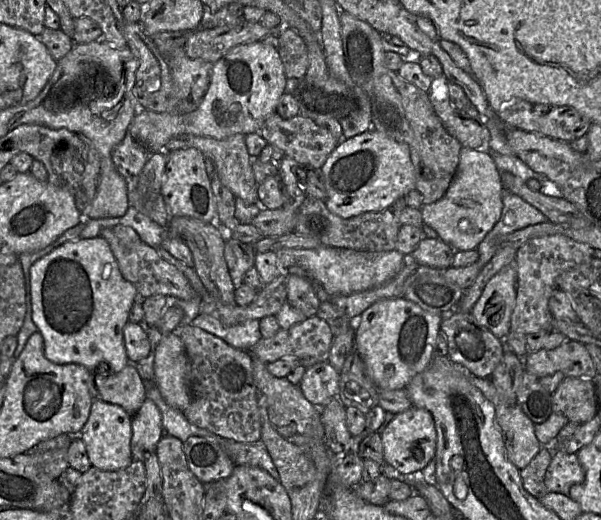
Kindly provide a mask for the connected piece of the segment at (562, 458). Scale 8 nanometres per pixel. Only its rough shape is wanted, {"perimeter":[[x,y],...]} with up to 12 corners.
{"perimeter":[[556,451],[544,480],[548,492],[568,496],[584,482],[576,454]]}

